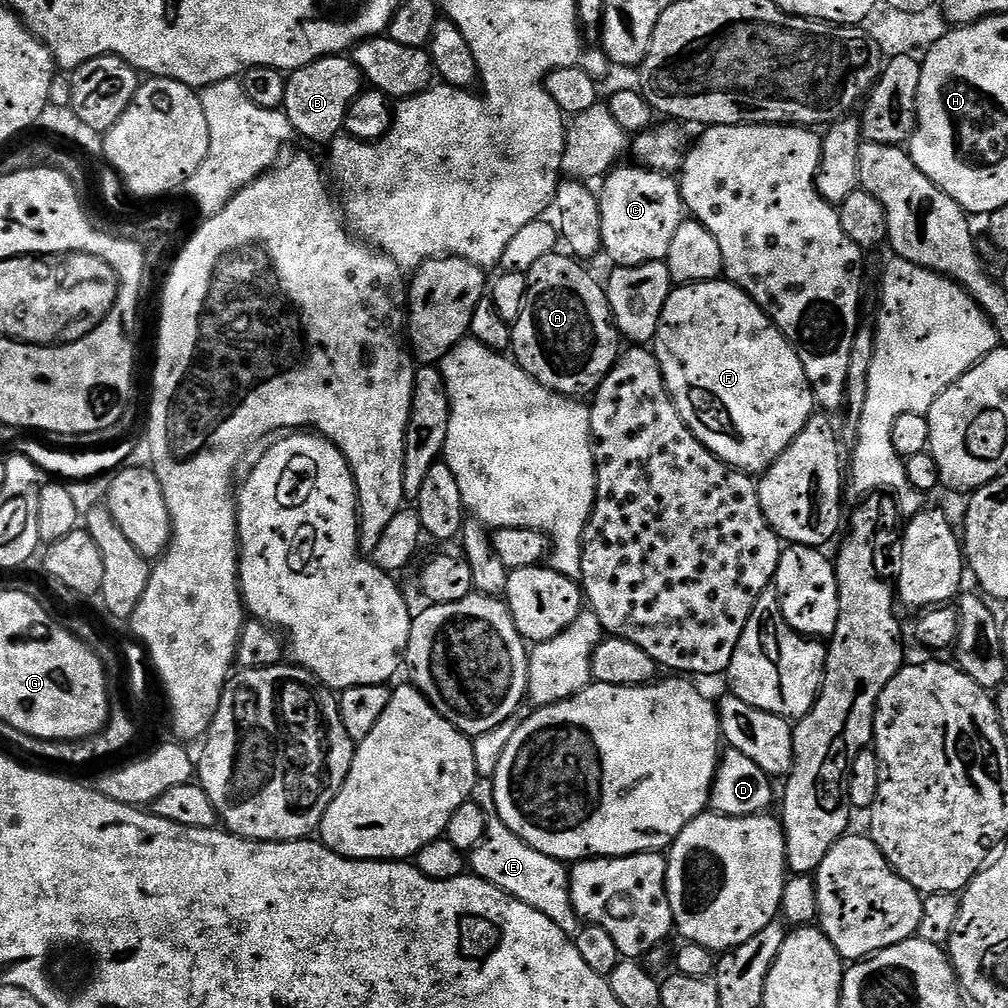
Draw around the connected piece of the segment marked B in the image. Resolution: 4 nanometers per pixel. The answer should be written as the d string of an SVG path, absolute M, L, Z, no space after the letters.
M344 54L324 56L288 76L282 111L292 123L293 133L297 137L305 136L316 144L327 145L344 132L346 114L361 91L360 67L355 62Z

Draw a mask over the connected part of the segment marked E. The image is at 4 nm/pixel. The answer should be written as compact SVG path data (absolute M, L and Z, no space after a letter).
M477 779L471 799L478 806L482 806L488 816L486 834L470 853L471 875L498 886L498 890L526 902L526 906L534 906L538 914L546 914L546 918L550 918L550 922L554 922L554 926L558 926L563 932L579 932L582 921L574 910L569 869L561 861L542 854L542 850L534 850L534 846L518 838L518 834L514 834L514 830L510 830L510 826L502 822L502 818L496 815L491 779Z

